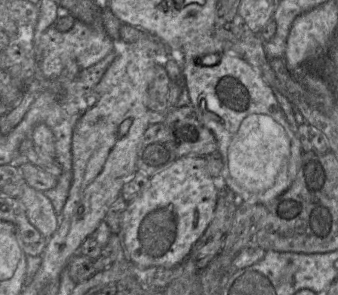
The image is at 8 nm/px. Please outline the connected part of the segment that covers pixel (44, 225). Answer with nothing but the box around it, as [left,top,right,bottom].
[19,184,59,239]

